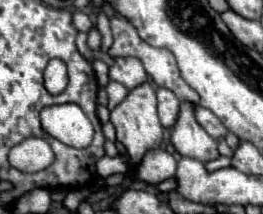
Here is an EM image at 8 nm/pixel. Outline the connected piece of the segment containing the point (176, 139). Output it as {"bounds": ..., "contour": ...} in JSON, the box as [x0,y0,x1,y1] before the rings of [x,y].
{"bounds":[170,102,220,162],"contour":[[[190,102],[180,104],[180,114],[176,126],[172,128],[170,140],[180,156],[188,156],[200,162],[210,162],[220,156],[216,140],[196,122],[194,104]]]}

